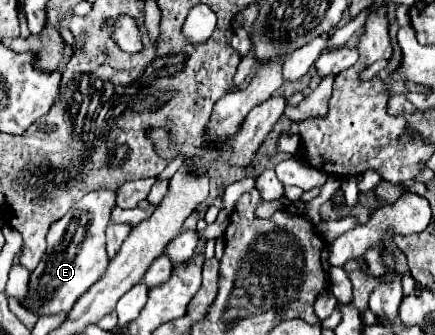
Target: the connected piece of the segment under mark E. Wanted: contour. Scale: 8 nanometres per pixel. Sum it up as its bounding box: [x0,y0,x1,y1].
[22,191,116,317]

